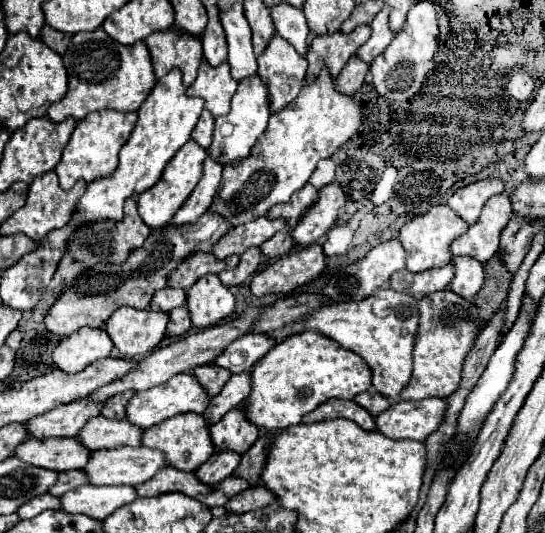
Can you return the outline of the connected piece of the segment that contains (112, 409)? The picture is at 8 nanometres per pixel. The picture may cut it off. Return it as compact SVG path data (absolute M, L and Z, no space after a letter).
M126 390L126 392L120 392L120 394L112 396L110 400L106 400L106 410L102 410L102 416L124 418L126 416L126 404L132 396L134 396L134 390Z

